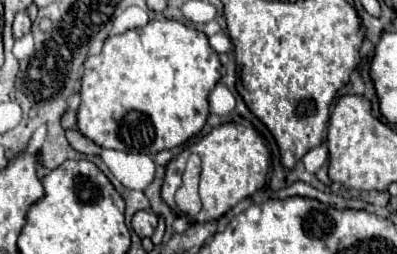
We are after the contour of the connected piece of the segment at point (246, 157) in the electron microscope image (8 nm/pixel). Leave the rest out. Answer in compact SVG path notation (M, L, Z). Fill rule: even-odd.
M224 123L214 127L210 133L200 137L196 143L188 145L178 157L174 157L166 165L164 185L162 185L162 201L176 213L182 215L174 201L176 189L182 185L182 173L186 169L186 159L190 153L200 155L202 159L202 171L200 171L200 199L202 199L202 211L198 213L198 223L216 221L222 217L228 209L232 209L242 199L254 195L258 189L266 185L268 177L268 165L270 165L270 153L266 145L256 135L254 127L250 125L236 125L236 123Z

